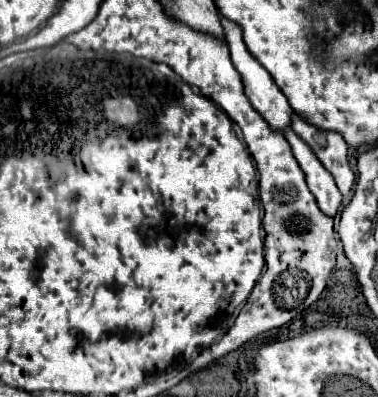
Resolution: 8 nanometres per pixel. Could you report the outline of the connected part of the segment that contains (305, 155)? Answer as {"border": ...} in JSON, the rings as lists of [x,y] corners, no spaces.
{"border":[[[291,129],[285,131],[285,139],[289,141],[289,145],[293,149],[293,155],[295,155],[299,167],[305,173],[309,191],[315,195],[319,209],[325,215],[335,217],[337,211],[339,211],[339,205],[341,205],[343,197],[341,197],[341,193],[339,193],[339,189],[337,189],[331,173],[319,163],[319,159],[315,157],[315,153]]]}

